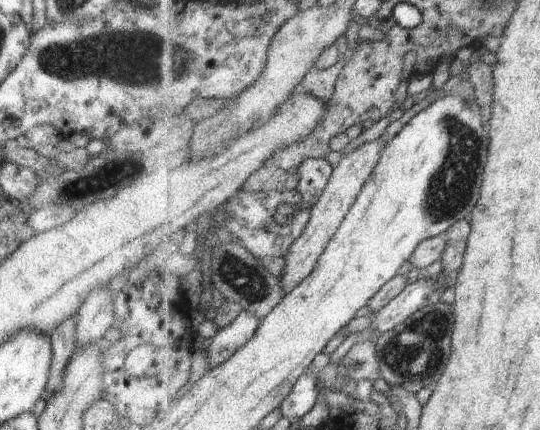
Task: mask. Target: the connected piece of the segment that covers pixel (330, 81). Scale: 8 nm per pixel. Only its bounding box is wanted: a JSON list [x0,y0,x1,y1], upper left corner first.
[301,50,351,103]

